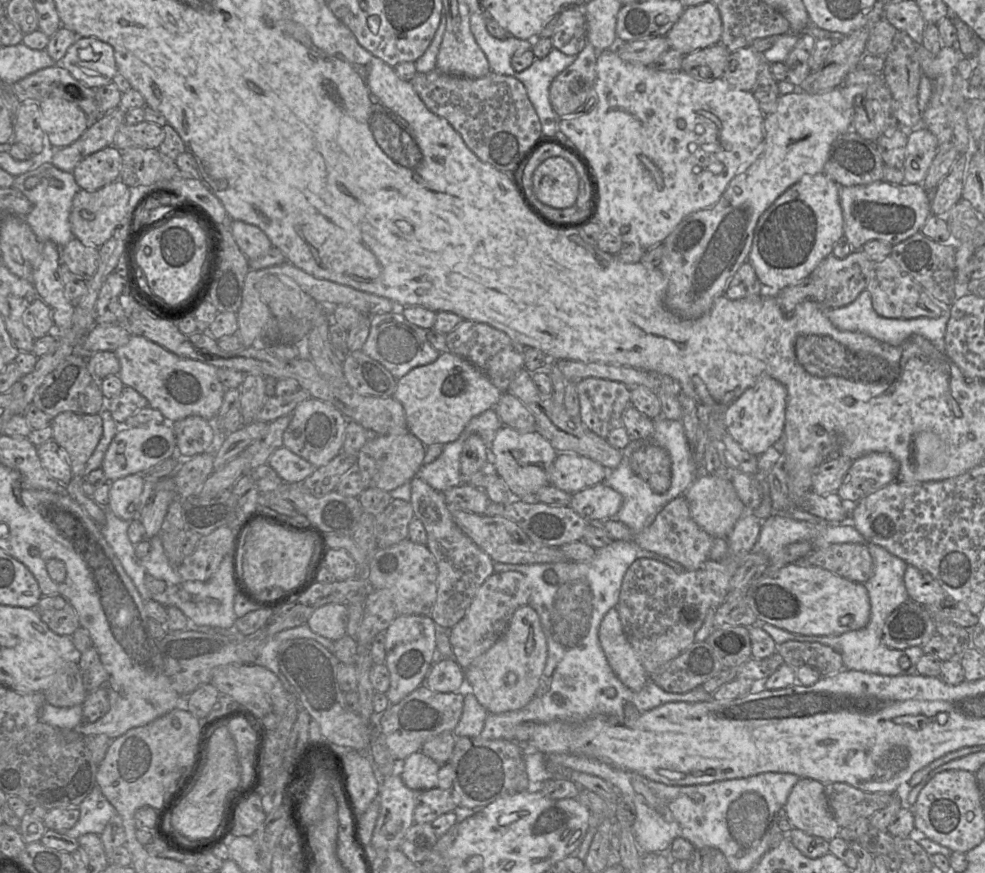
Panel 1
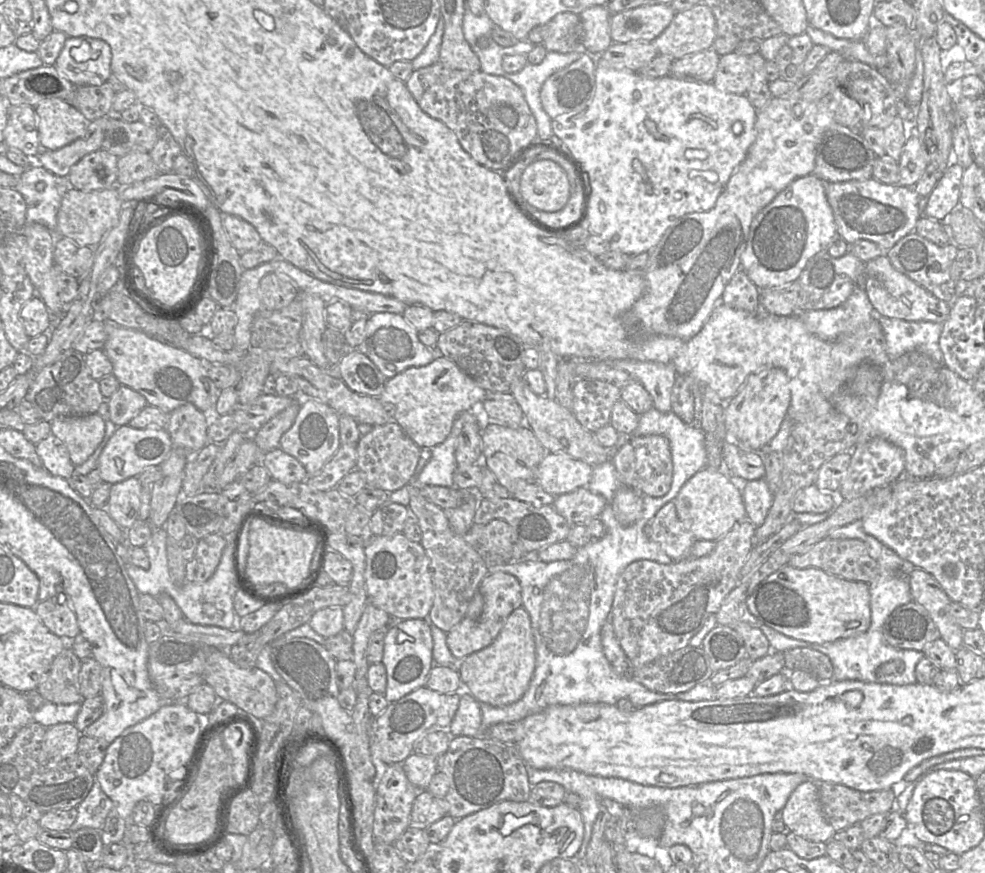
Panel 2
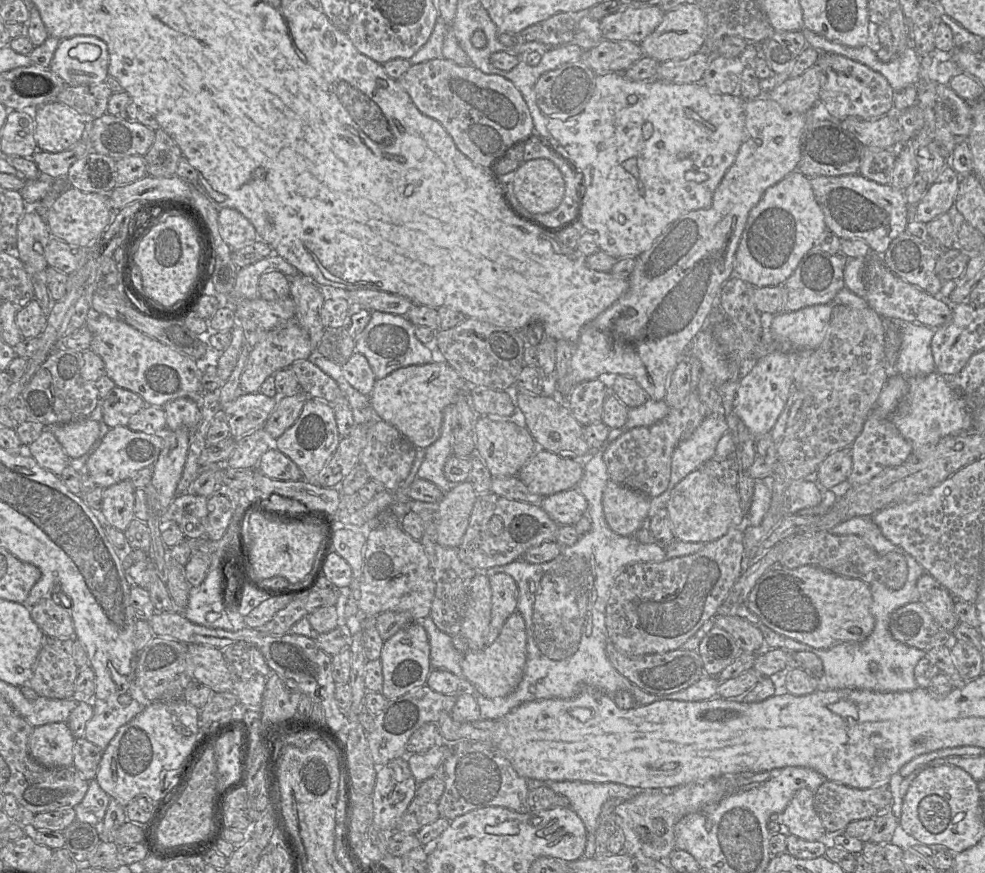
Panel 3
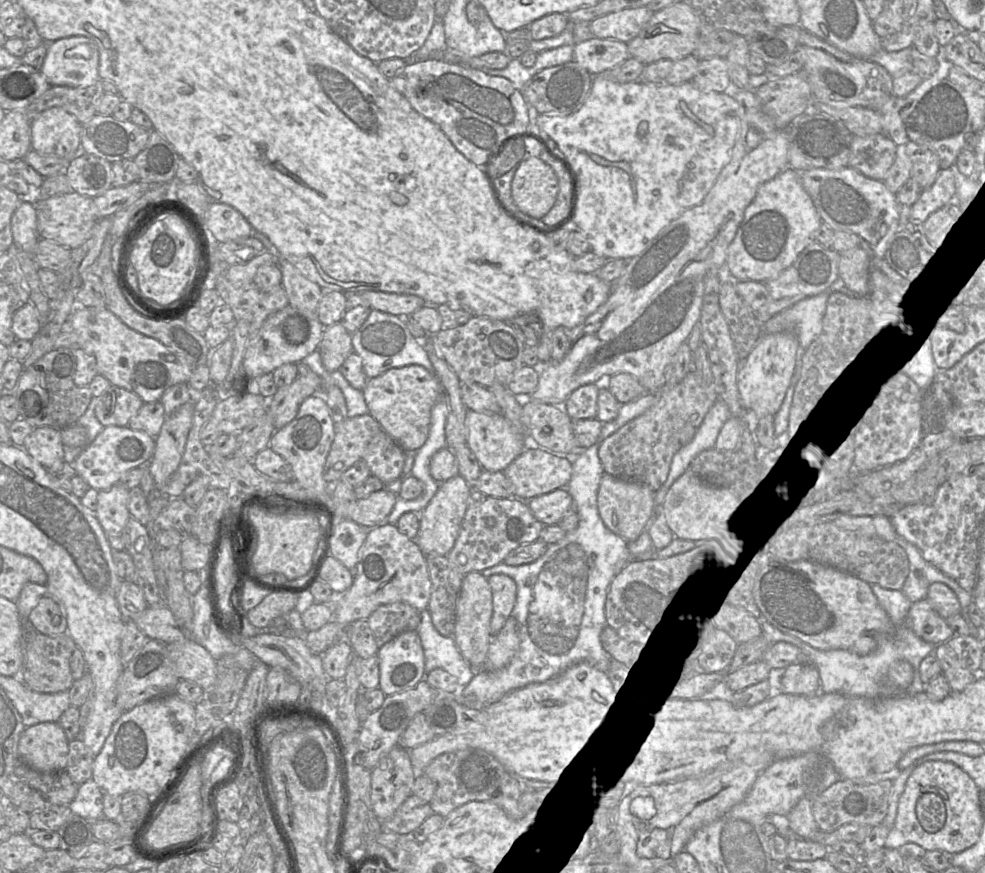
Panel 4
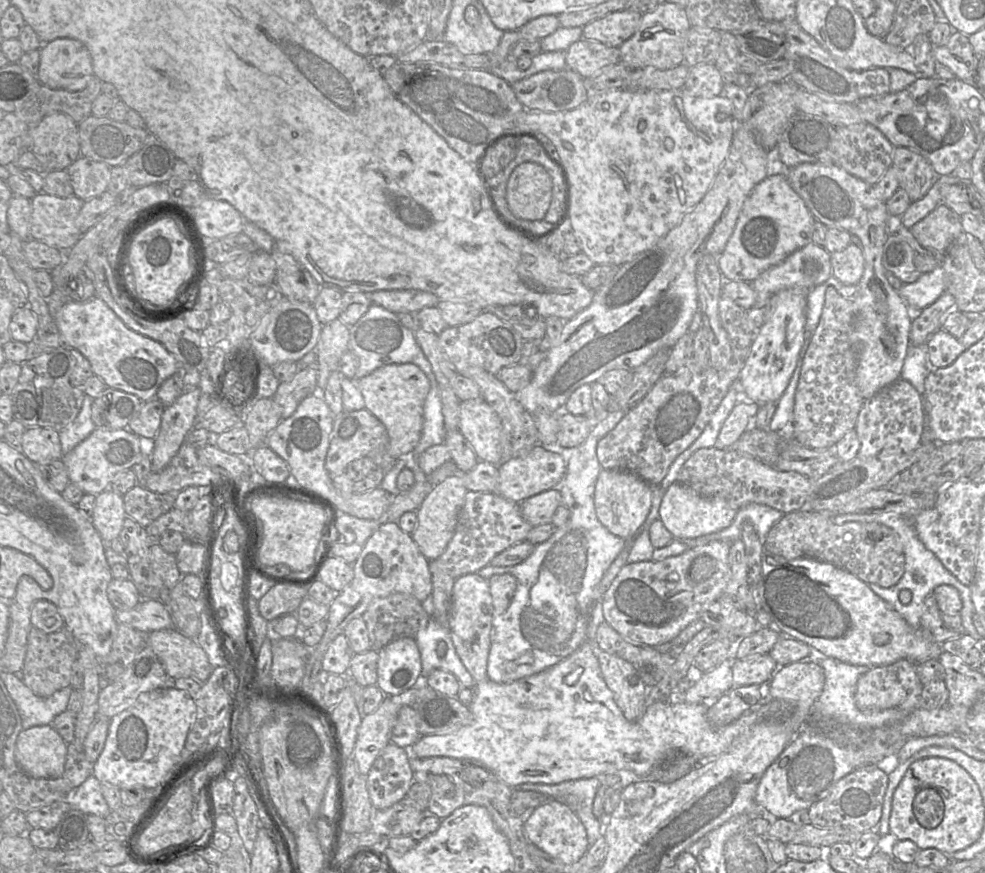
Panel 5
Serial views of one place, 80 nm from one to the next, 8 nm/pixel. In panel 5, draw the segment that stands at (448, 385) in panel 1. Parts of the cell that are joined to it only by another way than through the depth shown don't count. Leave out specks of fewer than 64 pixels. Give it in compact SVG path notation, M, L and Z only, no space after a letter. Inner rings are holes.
M412 363L382 366L371 374L359 379L356 386L360 390L365 409L375 416L385 427L388 435L387 452L395 460L408 458L418 445L423 429L423 407L430 391L430 382L425 373Z

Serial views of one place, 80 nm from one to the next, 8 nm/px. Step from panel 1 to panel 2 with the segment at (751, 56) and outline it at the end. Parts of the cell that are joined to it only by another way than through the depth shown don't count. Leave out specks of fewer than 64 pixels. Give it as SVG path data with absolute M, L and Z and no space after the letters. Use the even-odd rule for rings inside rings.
M733 51L720 56L712 83L722 92L746 95L752 83L752 73L749 56Z

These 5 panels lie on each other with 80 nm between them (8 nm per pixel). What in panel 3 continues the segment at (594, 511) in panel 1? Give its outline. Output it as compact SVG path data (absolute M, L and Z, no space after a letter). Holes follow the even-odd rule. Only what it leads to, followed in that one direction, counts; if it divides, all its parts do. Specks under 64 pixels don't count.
M577 488L546 496L539 506L558 525L574 525L588 511L588 502Z

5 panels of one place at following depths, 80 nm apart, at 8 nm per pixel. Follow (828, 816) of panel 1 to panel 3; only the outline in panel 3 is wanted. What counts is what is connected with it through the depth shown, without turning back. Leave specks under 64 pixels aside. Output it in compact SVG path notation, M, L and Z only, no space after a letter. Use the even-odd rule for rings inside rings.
M808 788L799 789L780 814L790 834L807 841L827 841L829 834L815 810L814 793Z

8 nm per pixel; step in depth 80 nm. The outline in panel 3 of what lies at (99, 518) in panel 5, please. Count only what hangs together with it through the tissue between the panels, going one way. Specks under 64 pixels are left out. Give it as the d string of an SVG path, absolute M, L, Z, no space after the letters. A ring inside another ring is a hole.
M130 480L104 488L101 513L110 525L125 531L134 517L135 490Z

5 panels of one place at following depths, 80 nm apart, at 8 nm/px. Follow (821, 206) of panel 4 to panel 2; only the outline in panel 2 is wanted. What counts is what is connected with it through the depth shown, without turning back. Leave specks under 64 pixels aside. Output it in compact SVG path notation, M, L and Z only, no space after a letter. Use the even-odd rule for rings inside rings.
M874 178L825 183L825 193L832 208L837 232L849 245L859 240L878 244L885 253L901 238L915 230L922 216L918 207L920 196L913 188L885 184Z

